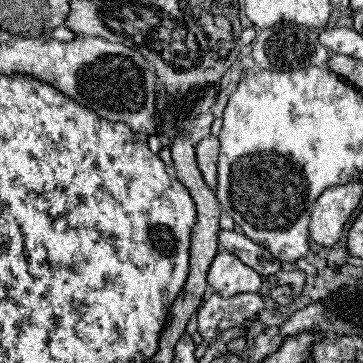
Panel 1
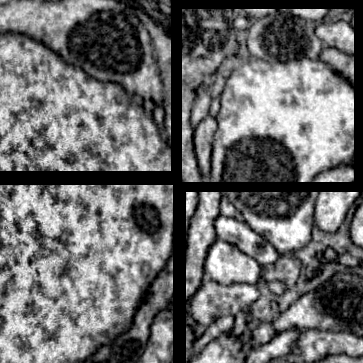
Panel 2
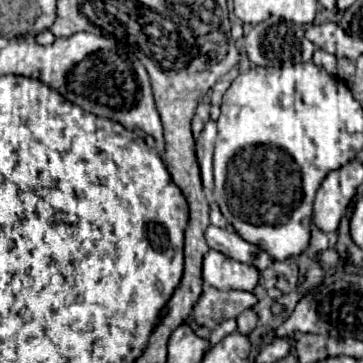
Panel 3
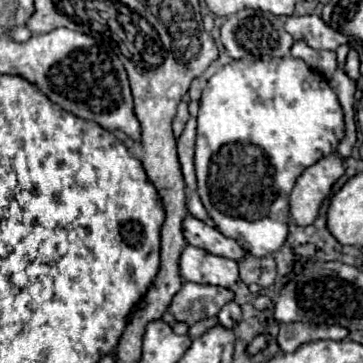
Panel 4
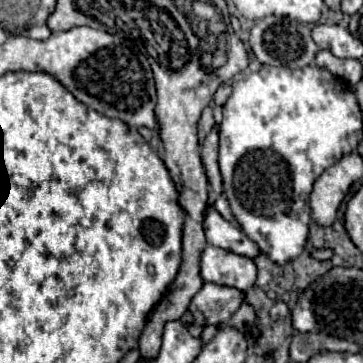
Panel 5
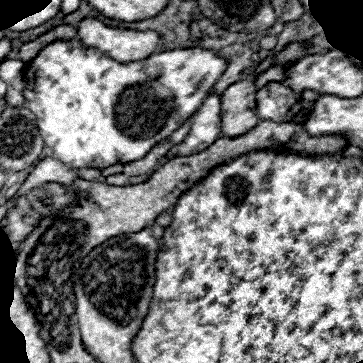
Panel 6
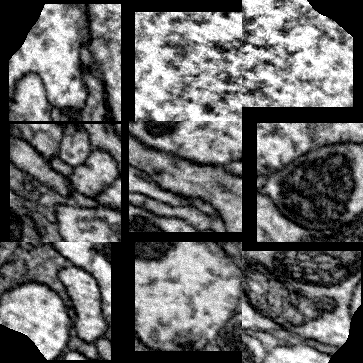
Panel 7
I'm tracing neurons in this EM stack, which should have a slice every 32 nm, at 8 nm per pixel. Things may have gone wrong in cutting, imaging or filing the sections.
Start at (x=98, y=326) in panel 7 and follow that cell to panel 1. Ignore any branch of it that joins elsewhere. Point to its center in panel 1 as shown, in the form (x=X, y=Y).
(x=336, y=206)

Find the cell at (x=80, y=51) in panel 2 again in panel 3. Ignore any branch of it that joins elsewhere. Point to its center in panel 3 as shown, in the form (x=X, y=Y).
(x=97, y=74)

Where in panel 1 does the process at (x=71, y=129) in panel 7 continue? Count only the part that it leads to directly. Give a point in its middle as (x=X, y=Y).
(x=217, y=314)

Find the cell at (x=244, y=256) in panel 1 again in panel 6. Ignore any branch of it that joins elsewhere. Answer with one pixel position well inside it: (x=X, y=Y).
(x=205, y=128)

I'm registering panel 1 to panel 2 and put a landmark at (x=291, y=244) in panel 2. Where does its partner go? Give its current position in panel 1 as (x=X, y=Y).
(x=290, y=255)

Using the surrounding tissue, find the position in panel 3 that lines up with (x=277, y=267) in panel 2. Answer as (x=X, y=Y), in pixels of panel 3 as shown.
(x=275, y=274)

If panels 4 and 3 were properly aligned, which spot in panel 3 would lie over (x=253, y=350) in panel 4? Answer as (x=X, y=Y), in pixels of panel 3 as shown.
(x=268, y=356)

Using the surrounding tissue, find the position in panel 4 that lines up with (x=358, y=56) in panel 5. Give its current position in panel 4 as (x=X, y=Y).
(x=333, y=46)

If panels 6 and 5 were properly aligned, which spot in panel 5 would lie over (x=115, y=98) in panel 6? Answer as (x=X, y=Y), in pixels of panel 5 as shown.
(x=283, y=161)

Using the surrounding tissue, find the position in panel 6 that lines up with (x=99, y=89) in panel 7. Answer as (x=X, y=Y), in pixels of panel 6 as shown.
(x=308, y=152)

